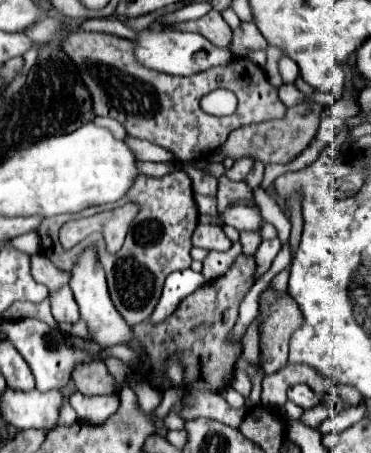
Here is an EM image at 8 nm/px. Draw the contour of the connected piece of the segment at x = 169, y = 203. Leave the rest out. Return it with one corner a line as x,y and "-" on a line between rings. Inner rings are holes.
173,171
163,177
137,177
133,189
125,193
123,199
115,201
113,207
137,201
141,211
131,225
131,233
125,239
125,245
117,253
101,253
101,263
107,273
109,295
115,309
129,325
137,325
149,319
153,313
165,277
177,269
189,269
191,265
191,233
197,227
199,211
193,199
191,181
183,171

